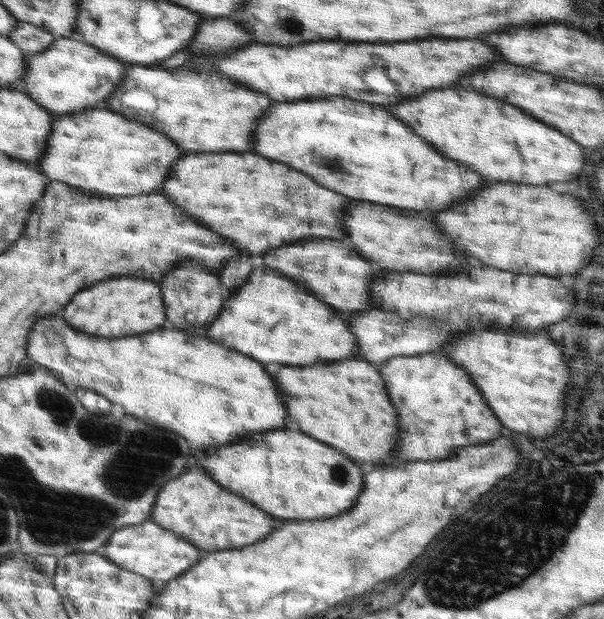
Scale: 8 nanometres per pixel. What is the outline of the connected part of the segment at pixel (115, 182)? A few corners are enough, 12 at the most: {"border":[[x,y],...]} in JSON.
{"border":[[98,106],[56,116],[36,169],[104,198],[157,192],[188,153]]}

